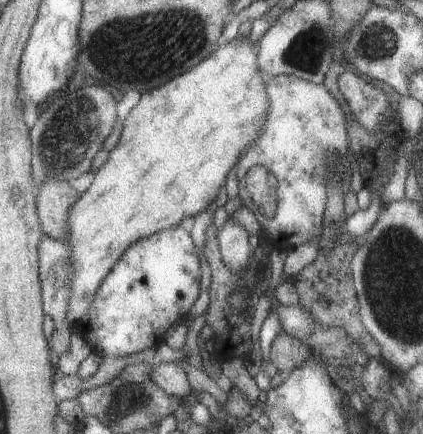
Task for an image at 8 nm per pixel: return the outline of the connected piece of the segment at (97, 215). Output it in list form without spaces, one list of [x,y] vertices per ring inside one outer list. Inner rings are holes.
[[[236,36],[230,41],[219,43],[215,51],[185,73],[167,80],[163,85],[156,87],[140,95],[138,104],[129,111],[122,121],[122,132],[117,145],[109,152],[106,162],[101,162],[101,168],[94,172],[95,178],[89,189],[83,193],[81,199],[71,208],[69,244],[72,249],[70,262],[74,265],[72,275],[72,296],[70,297],[70,310],[68,320],[72,323],[75,320],[84,320],[86,313],[92,308],[93,301],[96,300],[97,290],[103,285],[105,276],[111,271],[116,261],[120,259],[125,248],[131,247],[136,241],[143,240],[161,230],[170,227],[187,224],[197,213],[207,209],[209,203],[215,199],[217,191],[225,185],[225,177],[231,167],[233,167],[241,155],[245,152],[264,129],[267,117],[269,98],[265,91],[264,79],[256,62],[258,52],[258,41],[251,41],[248,36]]]

